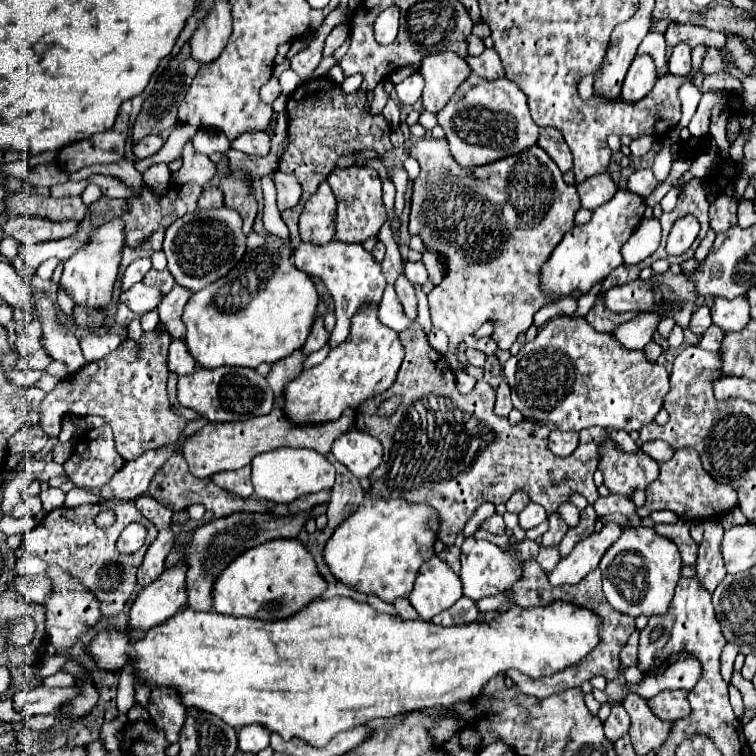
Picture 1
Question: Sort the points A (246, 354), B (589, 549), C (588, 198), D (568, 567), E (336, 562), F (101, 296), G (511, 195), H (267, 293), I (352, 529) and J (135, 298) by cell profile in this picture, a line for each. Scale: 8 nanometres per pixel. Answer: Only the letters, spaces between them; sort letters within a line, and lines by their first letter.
A H
B D
C
E I
F
G
J

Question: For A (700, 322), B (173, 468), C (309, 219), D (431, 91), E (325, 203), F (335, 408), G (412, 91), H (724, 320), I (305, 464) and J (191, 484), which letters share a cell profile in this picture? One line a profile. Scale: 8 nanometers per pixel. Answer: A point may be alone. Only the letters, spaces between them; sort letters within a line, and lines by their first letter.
A
B J
C E
D
F
G
H
I

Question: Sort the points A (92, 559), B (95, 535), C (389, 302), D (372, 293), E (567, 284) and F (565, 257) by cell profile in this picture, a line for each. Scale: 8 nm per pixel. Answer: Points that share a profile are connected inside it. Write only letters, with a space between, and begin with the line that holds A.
A B
C
D
E F

